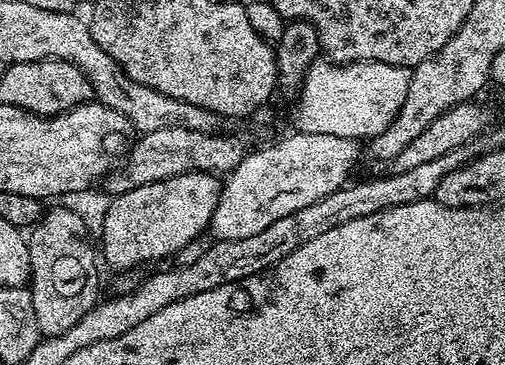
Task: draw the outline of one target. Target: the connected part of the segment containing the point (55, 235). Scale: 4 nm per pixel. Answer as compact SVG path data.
M59 206L56 210L48 209L43 219L35 226L30 227L27 238L29 248L29 260L31 261L31 281L29 289L32 294L34 315L37 316L37 328L42 337L52 338L61 336L94 308L96 302L100 301L99 294L99 266L97 261L97 250L83 239L83 218L75 210L66 210Z

